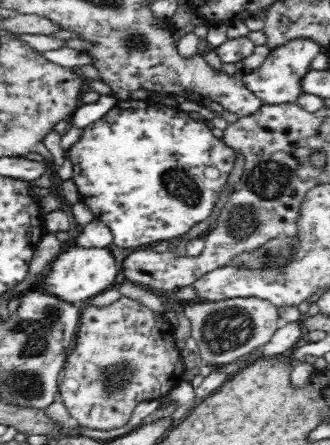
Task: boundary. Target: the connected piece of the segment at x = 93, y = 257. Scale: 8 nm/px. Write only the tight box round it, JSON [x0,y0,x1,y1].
[42,242,121,302]

